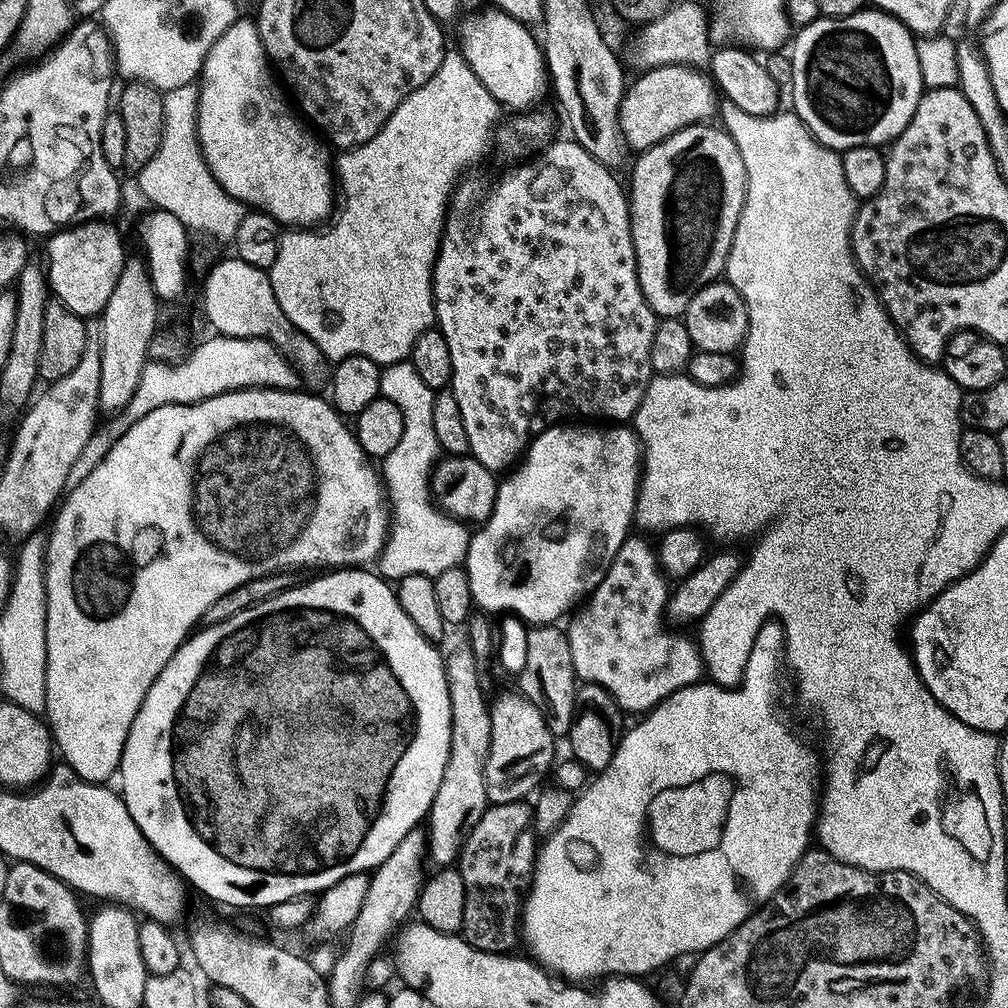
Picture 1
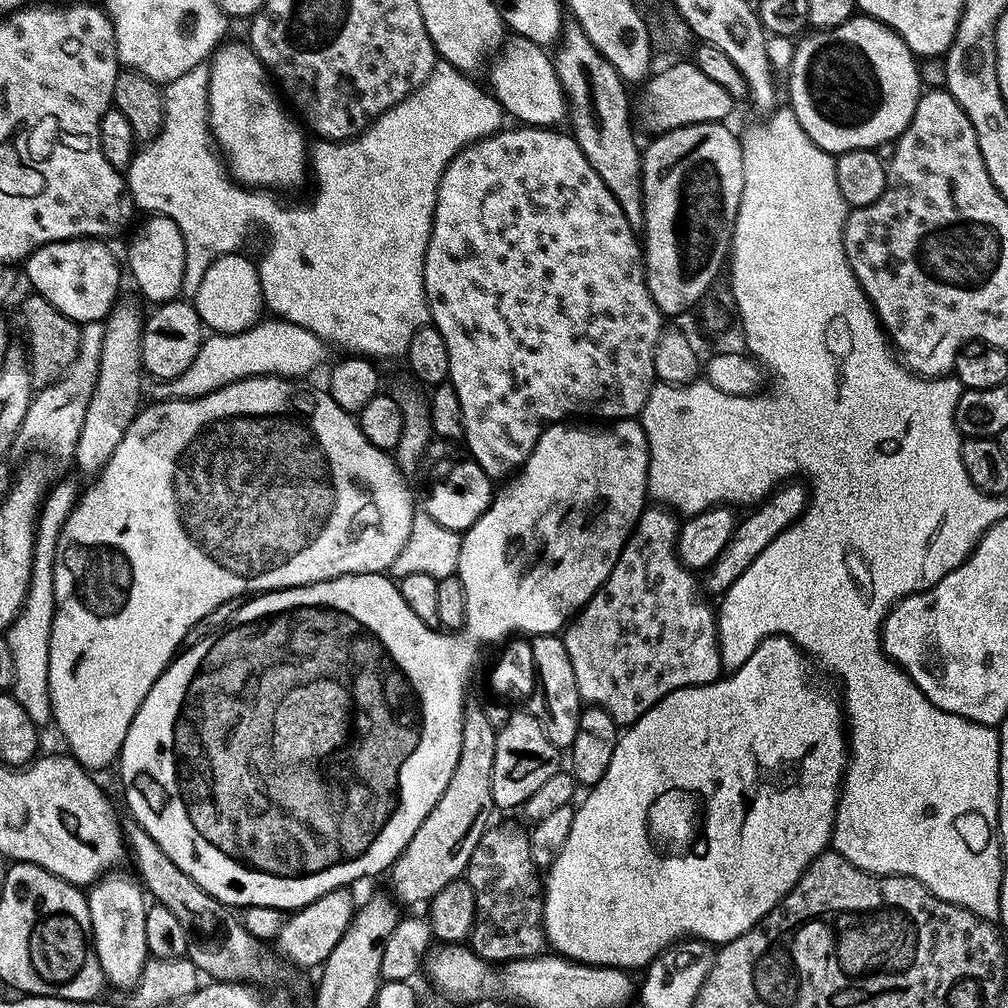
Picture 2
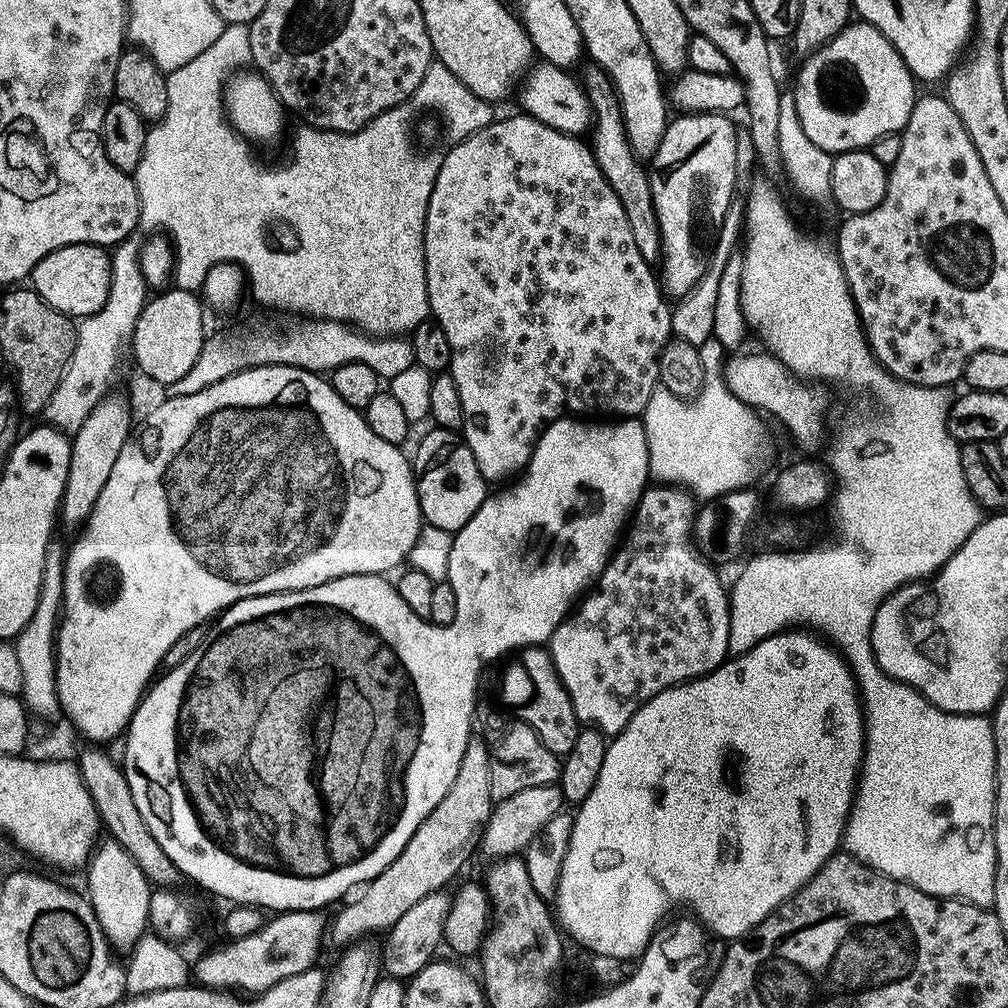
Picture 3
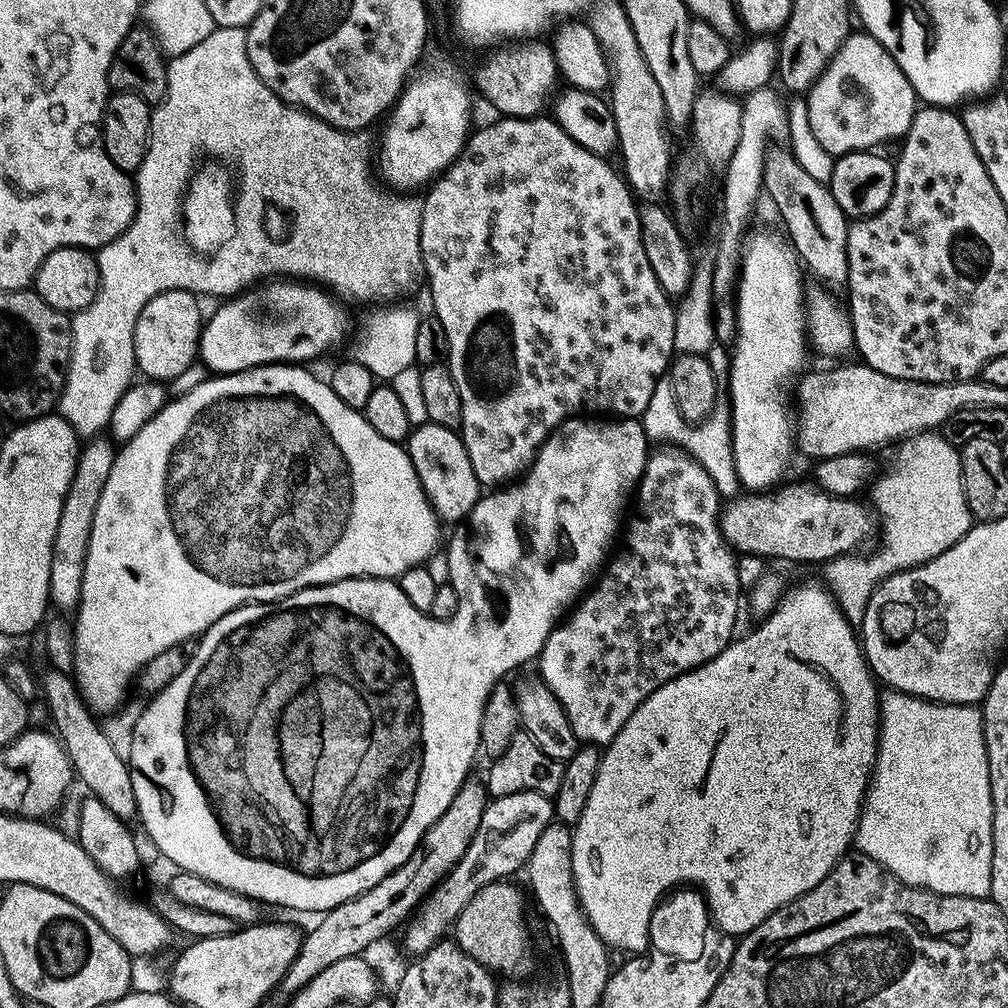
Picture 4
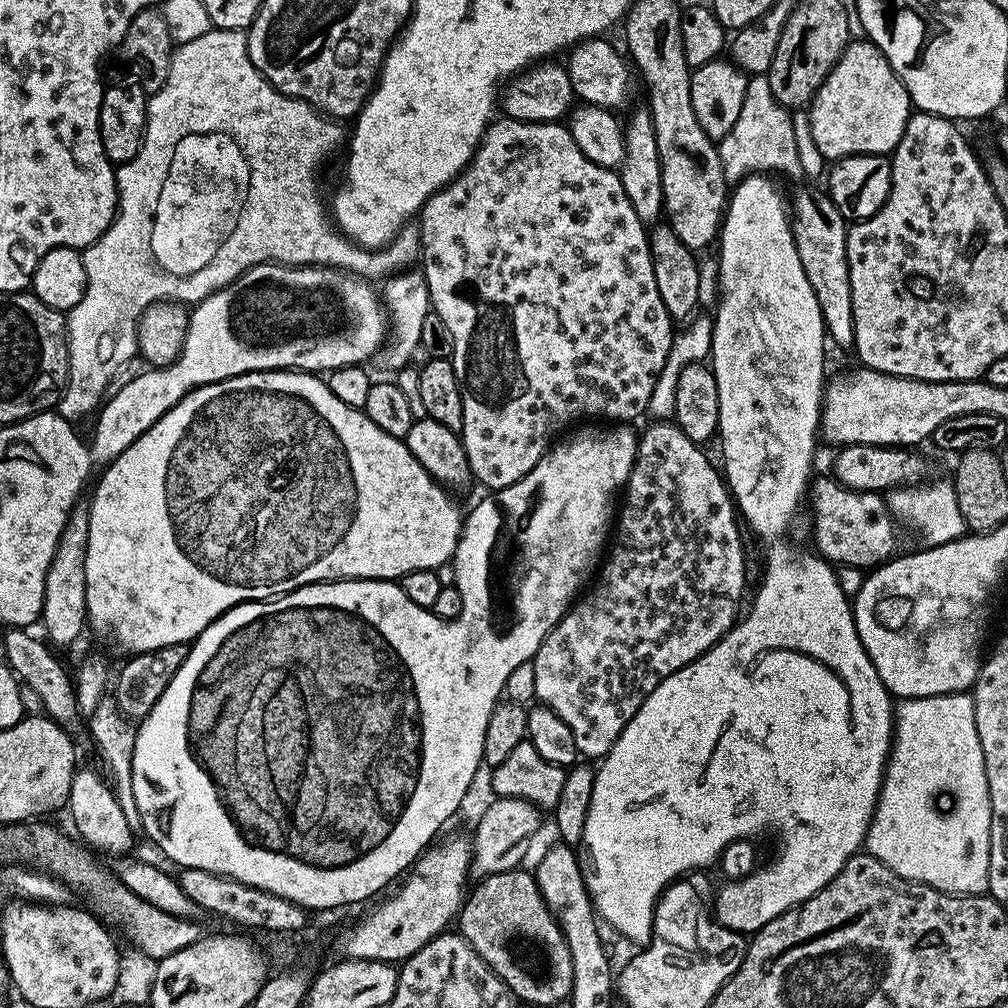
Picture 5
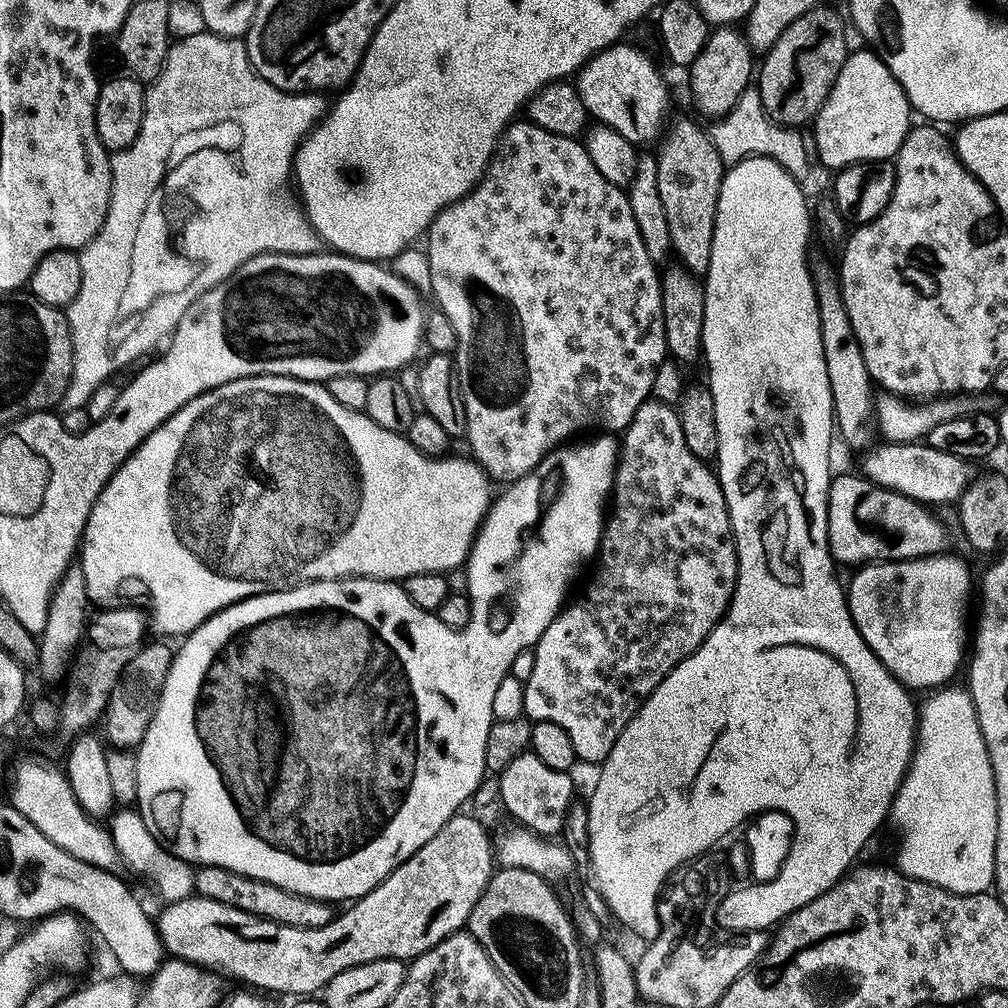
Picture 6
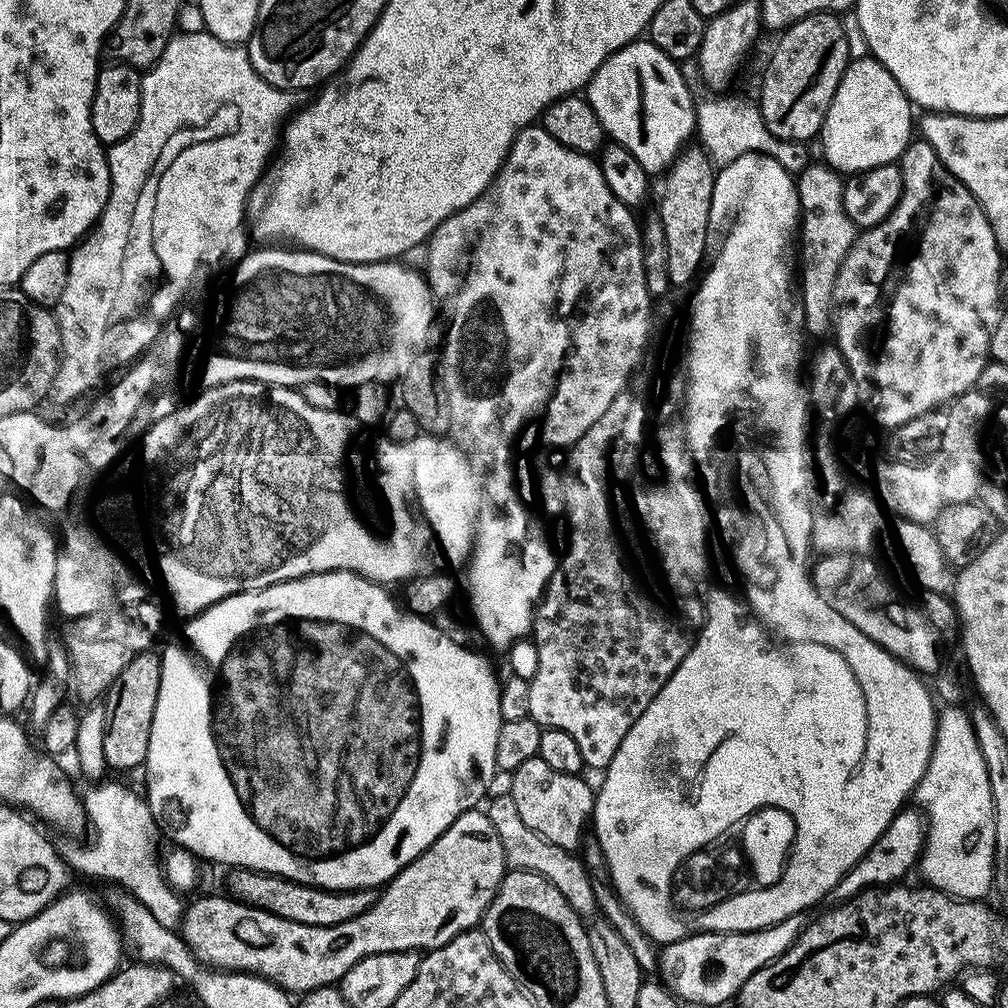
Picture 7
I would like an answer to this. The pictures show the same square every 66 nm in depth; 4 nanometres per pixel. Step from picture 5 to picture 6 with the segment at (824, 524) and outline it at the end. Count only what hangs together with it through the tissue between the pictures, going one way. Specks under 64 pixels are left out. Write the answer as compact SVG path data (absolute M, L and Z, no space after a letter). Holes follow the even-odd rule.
M837 473L828 492L828 543L835 563L862 566L886 560L916 560L941 555L947 549L948 534L927 507L854 474Z

